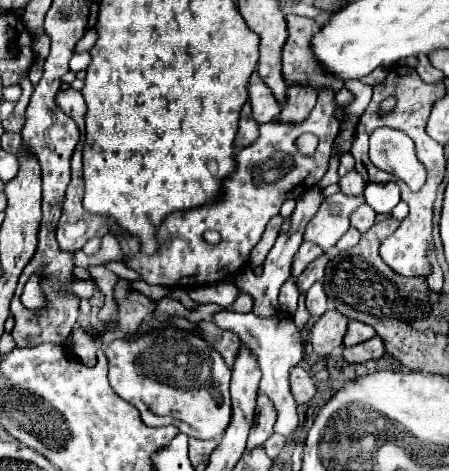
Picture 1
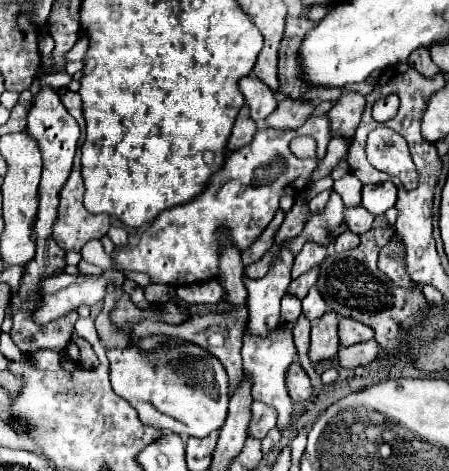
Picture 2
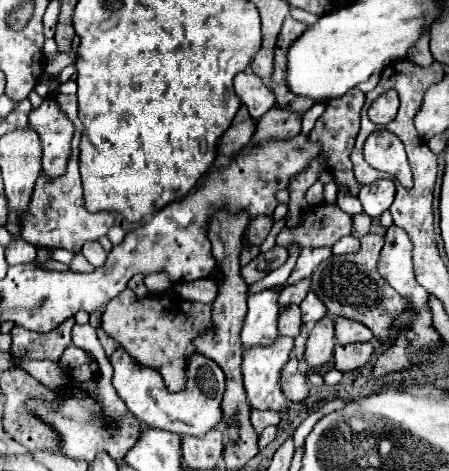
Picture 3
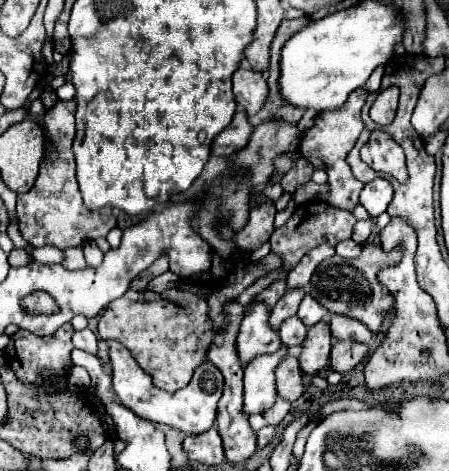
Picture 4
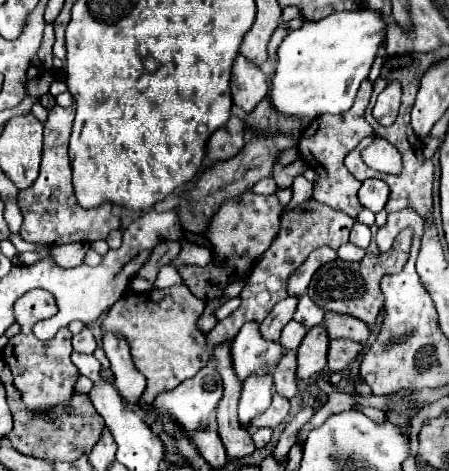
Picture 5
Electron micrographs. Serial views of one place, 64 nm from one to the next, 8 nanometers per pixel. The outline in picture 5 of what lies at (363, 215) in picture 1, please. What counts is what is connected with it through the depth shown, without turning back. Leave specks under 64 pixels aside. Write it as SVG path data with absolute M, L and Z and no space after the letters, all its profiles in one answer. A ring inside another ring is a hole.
M356 222L352 232L350 232L350 242L360 246L360 248L368 248L368 244L370 244L370 228L360 224L360 222Z

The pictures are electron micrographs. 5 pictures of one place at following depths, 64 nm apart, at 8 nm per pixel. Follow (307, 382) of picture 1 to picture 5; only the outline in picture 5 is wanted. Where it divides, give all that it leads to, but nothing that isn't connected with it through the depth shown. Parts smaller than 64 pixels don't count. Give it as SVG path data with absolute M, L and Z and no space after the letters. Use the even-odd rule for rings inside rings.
M286 350L272 372L276 392L284 398L292 398L296 394L296 354Z

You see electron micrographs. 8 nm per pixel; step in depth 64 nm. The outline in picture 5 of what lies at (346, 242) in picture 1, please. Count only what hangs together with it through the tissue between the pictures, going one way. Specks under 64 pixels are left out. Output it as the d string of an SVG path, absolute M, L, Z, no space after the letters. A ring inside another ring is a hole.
M350 242L338 248L338 258L344 260L344 262L356 262L356 260L362 260L364 254L366 254L366 250L362 250L362 248L358 248L358 246L350 244Z

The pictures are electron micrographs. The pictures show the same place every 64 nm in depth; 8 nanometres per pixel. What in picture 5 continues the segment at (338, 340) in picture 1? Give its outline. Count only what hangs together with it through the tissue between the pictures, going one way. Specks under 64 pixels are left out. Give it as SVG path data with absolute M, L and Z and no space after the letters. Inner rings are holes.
M322 324L310 328L298 348L298 380L308 380L320 374L326 368L326 352L328 352L328 334Z

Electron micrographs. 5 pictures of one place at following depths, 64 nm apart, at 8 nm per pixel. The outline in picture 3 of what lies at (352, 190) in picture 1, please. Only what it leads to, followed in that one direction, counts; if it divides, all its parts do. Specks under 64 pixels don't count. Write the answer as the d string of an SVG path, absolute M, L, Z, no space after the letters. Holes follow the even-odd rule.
M346 192L346 194L338 194L338 196L340 196L338 206L340 206L340 208L344 208L344 212L348 212L350 216L356 216L356 214L364 212L364 210L362 210L362 204L360 204L360 200L358 200L358 198L350 196L348 192Z

